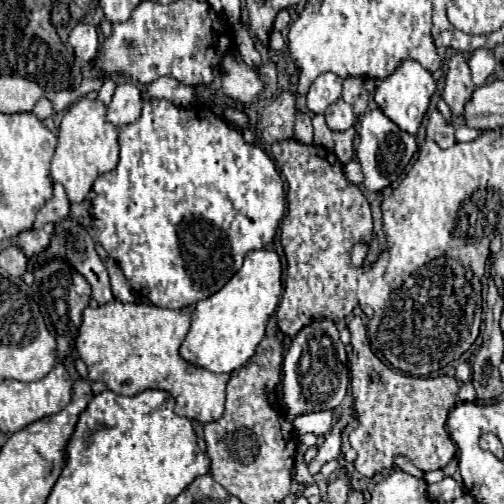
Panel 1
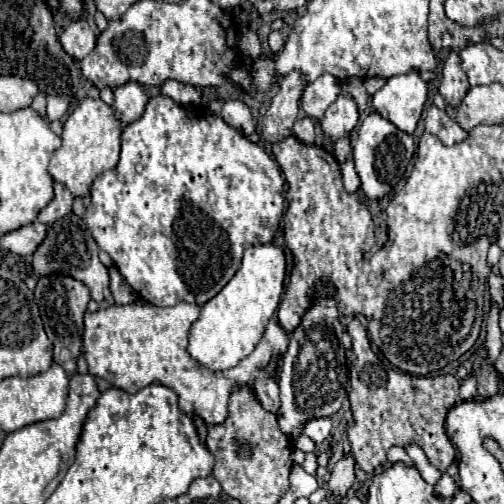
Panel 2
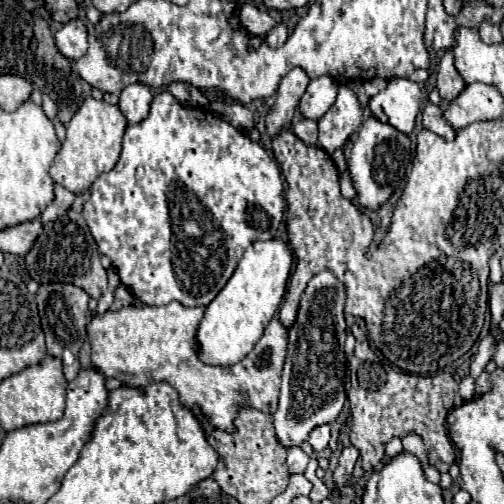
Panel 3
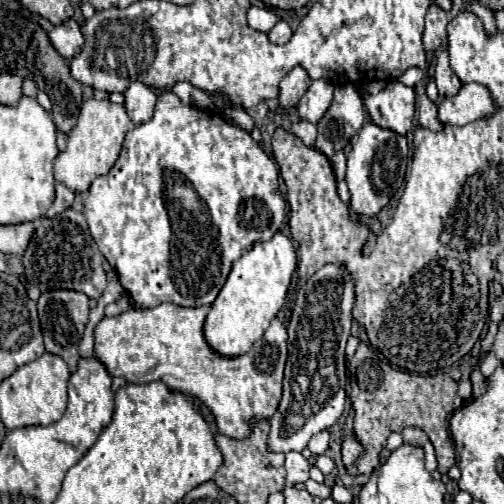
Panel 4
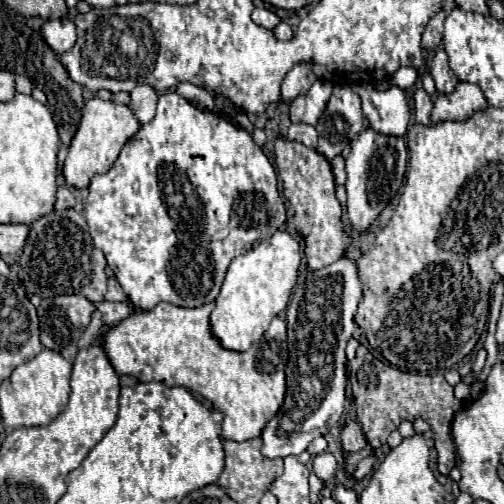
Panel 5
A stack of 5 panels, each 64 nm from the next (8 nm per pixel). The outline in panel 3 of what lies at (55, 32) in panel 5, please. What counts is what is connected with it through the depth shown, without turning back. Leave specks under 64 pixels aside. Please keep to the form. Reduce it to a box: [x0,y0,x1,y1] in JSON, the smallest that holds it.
[54,18,88,60]

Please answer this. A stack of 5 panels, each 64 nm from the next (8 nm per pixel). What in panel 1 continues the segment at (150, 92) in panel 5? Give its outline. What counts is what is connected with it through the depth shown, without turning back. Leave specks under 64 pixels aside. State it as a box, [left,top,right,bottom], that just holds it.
[108,82,144,126]

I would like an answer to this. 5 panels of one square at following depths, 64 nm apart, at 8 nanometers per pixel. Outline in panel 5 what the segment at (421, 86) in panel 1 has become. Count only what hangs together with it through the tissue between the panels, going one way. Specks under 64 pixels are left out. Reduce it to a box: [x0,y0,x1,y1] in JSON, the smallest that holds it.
[350,84,410,136]

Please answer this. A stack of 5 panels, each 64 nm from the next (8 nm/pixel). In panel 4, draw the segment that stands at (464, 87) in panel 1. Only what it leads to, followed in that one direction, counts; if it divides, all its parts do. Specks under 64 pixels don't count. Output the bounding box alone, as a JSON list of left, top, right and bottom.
[434,50,462,98]

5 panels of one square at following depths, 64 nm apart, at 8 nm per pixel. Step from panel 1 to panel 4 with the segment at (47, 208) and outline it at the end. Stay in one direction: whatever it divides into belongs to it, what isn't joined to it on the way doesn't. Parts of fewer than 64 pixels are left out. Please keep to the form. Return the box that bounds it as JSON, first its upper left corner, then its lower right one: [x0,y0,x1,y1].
[46,184,74,216]

